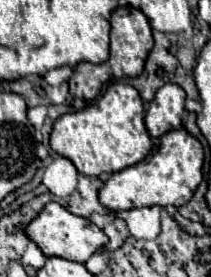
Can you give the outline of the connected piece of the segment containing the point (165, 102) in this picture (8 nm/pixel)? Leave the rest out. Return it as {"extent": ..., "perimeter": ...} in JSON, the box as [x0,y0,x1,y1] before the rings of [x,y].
{"extent":[146,83,186,139],"perimeter":[[[166,83],[156,91],[156,97],[150,101],[146,111],[146,127],[148,133],[158,139],[168,131],[182,127],[186,93],[176,83]]]}

